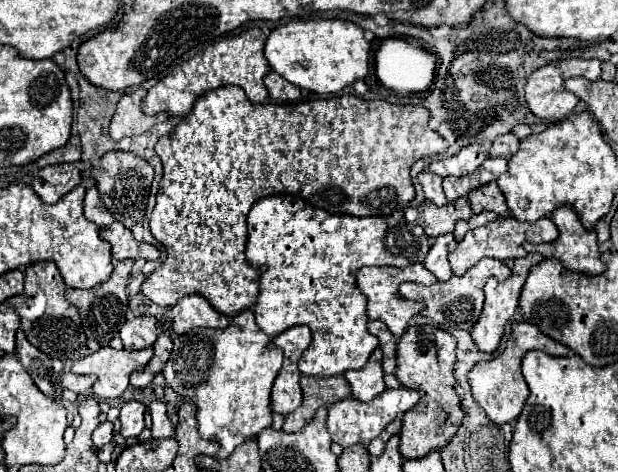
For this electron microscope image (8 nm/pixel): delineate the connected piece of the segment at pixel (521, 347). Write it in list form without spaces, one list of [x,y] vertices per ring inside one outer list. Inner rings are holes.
[[[514,322],[504,352],[500,352],[496,358],[492,358],[488,362],[478,362],[468,372],[468,382],[472,386],[472,394],[474,394],[476,402],[486,410],[488,418],[494,424],[502,426],[502,424],[508,424],[508,422],[516,420],[524,402],[526,402],[526,398],[528,398],[528,386],[526,386],[526,382],[522,378],[522,372],[520,372],[520,362],[522,362],[522,358],[528,350],[550,350],[550,356],[568,356],[570,354],[570,348],[566,348],[564,344],[560,344],[560,342],[552,340],[550,336],[542,334],[534,324]]]

